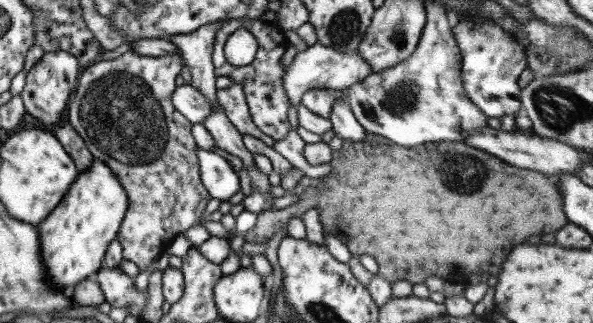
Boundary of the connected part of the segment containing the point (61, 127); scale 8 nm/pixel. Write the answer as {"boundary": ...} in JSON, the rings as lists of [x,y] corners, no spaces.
{"boundary":[[[61,120],[52,131],[55,138],[59,140],[59,144],[62,144],[63,150],[67,152],[67,156],[70,156],[74,162],[78,174],[85,172],[91,166],[93,157],[87,148],[85,148],[83,140],[73,130],[73,126],[69,124],[69,120]]]}

